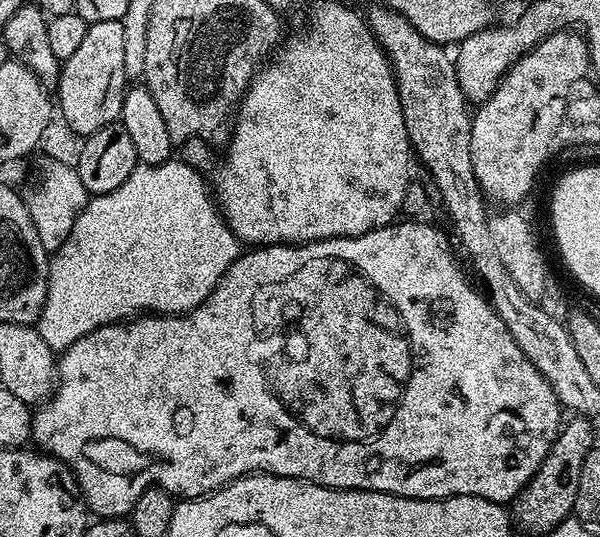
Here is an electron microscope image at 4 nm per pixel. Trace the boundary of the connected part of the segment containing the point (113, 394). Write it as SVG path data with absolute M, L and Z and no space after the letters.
M424 219L404 220L357 237L249 248L241 252L208 300L198 308L179 315L136 316L127 323L90 331L59 354L58 384L52 396L32 415L31 440L35 448L56 457L73 473L84 502L100 519L127 518L140 496L153 487L166 490L176 499L206 497L249 475L293 477L331 489L365 489L427 501L458 495L474 495L501 503L515 501L546 459L549 444L560 432L562 406L548 380L526 359L514 335L506 331L506 323L492 310L492 302L468 282L447 235L438 226L420 221Z

